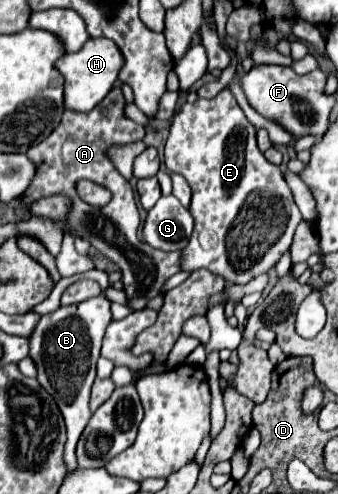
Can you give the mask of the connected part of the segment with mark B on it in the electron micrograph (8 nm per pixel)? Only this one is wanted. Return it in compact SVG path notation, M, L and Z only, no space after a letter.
M96 295L82 303L60 307L50 315L42 315L38 327L30 335L30 357L38 365L38 381L54 397L66 419L68 441L64 447L64 463L68 473L78 469L74 449L86 423L90 421L90 387L96 377L96 361L100 357L102 337L110 321L110 301L104 295Z

